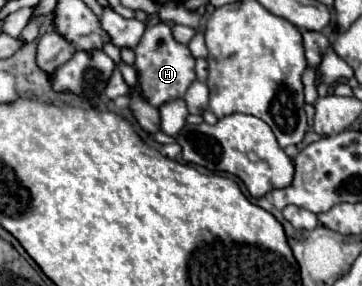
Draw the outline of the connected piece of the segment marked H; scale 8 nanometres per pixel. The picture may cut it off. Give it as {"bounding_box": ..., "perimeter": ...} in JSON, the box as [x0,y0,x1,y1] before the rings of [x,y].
{"bounding_box":[134,22,194,106],"perimeter":[[[160,22],[156,26],[148,26],[140,44],[134,48],[136,52],[136,72],[138,72],[138,82],[142,88],[144,98],[152,106],[160,106],[172,98],[182,98],[188,90],[188,86],[194,82],[194,58],[188,50],[188,46],[176,42],[172,38],[170,26]]]}

